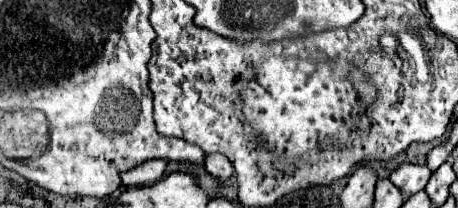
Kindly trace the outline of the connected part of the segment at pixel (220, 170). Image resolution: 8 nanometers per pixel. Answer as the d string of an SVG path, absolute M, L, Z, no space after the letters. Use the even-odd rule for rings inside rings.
M205 154L205 170L213 176L219 176L221 180L227 180L233 174L233 166L229 164L227 156L221 154Z

